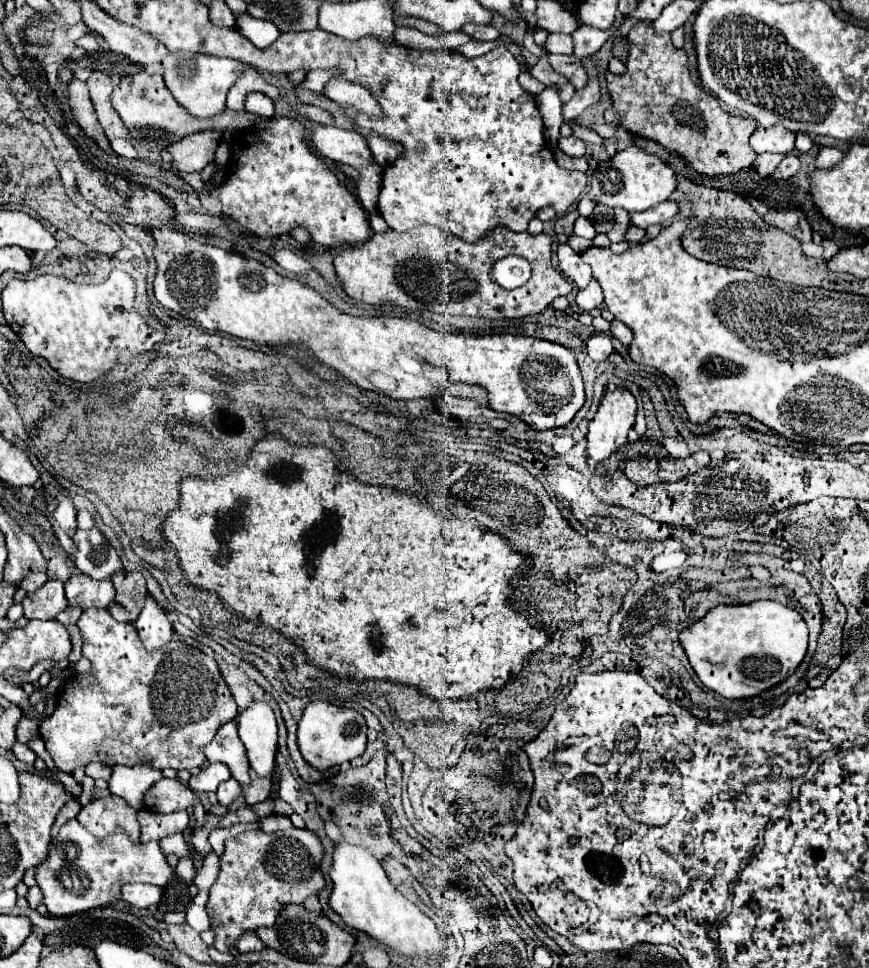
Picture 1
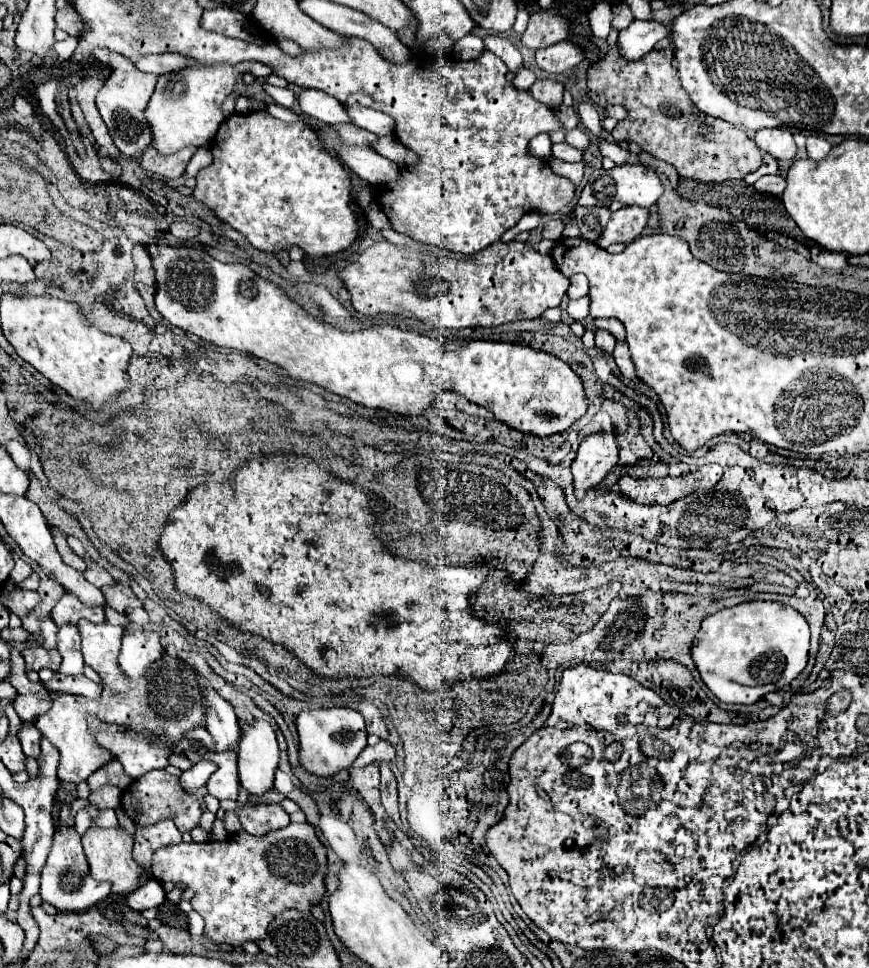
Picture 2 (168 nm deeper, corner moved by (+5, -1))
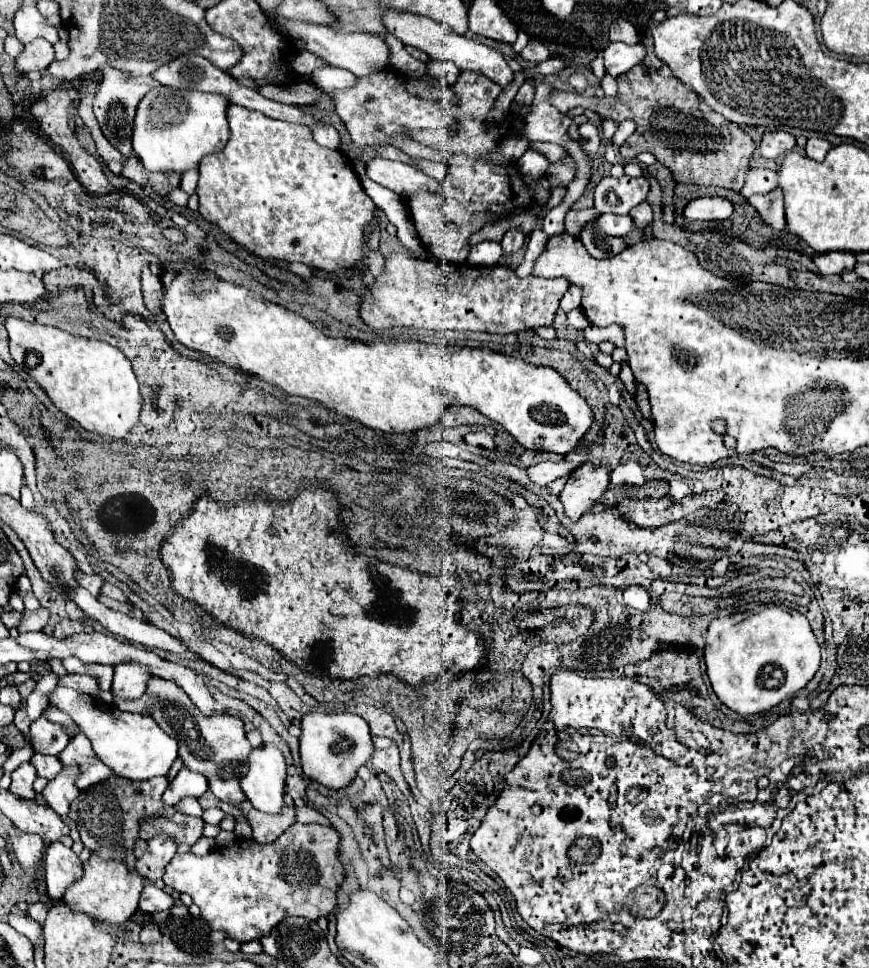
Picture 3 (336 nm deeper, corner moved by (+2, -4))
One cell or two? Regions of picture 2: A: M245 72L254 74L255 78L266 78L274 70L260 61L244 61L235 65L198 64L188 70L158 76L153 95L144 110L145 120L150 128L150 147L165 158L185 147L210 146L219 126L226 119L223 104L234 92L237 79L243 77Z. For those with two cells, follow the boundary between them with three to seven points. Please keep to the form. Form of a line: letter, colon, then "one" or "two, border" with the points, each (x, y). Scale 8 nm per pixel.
A: one

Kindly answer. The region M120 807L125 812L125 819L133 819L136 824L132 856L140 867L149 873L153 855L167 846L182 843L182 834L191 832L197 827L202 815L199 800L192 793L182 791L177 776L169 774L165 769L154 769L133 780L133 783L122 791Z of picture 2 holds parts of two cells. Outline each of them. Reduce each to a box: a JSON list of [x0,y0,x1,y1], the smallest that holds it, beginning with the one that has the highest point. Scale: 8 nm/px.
[[120,769,202,833],[132,819,182,873]]

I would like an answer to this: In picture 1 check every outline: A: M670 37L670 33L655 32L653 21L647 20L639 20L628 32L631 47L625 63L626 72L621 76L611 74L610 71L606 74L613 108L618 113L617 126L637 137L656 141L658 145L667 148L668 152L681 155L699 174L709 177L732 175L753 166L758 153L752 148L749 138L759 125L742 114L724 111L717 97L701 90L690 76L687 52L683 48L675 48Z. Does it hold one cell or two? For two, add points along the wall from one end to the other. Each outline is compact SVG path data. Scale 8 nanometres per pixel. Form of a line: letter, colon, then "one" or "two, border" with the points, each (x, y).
A: one

